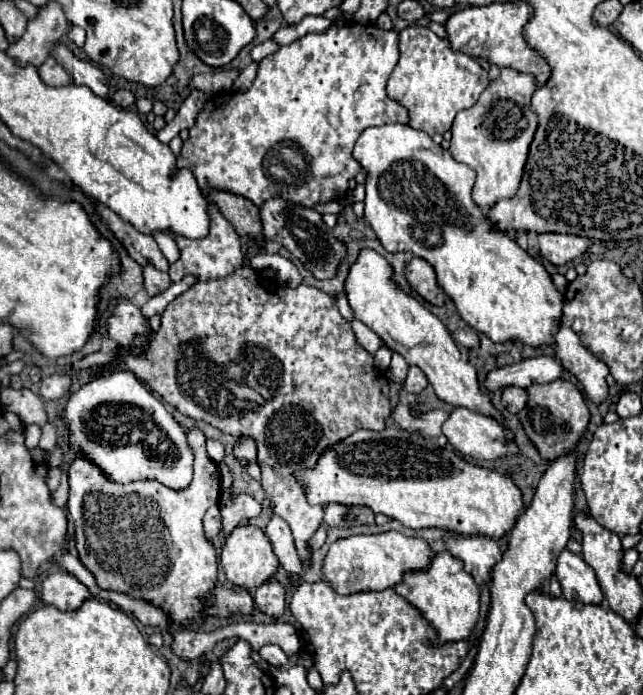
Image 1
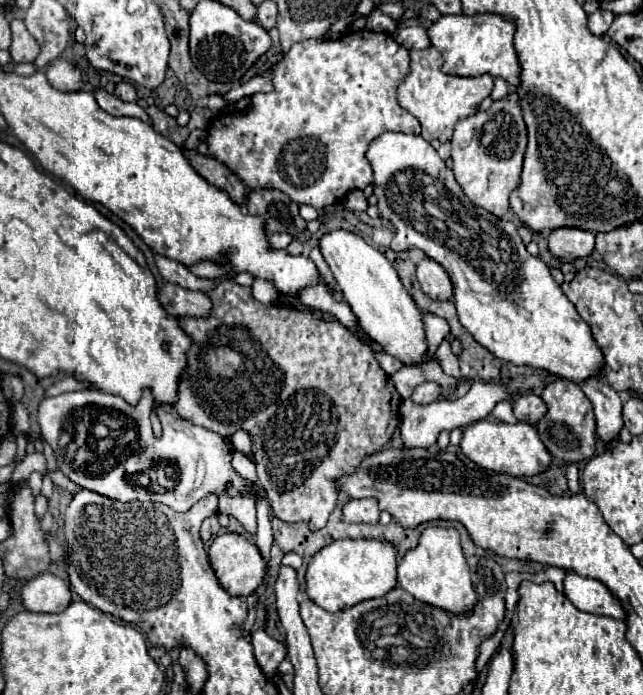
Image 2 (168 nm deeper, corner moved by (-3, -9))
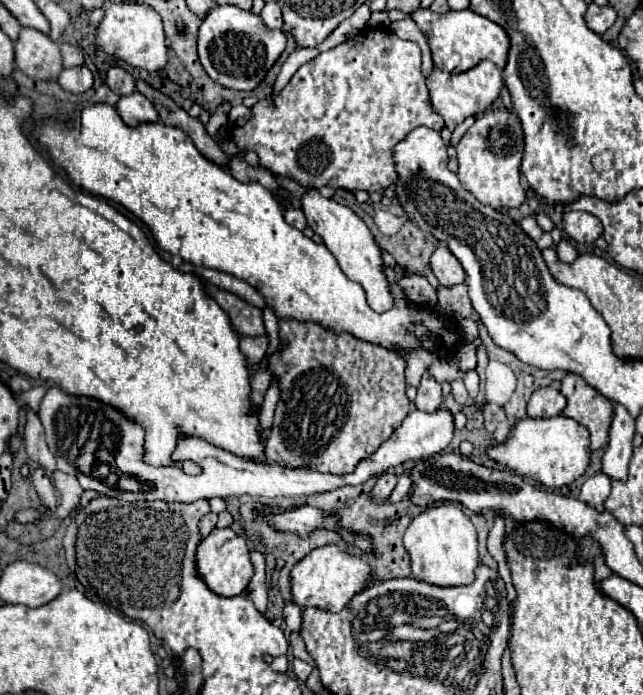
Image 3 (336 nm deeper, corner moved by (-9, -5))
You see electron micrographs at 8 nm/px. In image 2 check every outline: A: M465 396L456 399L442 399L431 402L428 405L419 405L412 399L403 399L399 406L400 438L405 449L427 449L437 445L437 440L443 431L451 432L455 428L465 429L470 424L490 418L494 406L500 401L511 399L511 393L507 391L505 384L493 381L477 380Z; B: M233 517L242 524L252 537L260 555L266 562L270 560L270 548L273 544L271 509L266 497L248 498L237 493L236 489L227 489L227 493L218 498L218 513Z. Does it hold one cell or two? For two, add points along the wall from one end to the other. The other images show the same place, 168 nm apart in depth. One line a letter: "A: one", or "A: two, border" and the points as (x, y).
A: one
B: two, border (255, 499), (256, 518), (255, 536)

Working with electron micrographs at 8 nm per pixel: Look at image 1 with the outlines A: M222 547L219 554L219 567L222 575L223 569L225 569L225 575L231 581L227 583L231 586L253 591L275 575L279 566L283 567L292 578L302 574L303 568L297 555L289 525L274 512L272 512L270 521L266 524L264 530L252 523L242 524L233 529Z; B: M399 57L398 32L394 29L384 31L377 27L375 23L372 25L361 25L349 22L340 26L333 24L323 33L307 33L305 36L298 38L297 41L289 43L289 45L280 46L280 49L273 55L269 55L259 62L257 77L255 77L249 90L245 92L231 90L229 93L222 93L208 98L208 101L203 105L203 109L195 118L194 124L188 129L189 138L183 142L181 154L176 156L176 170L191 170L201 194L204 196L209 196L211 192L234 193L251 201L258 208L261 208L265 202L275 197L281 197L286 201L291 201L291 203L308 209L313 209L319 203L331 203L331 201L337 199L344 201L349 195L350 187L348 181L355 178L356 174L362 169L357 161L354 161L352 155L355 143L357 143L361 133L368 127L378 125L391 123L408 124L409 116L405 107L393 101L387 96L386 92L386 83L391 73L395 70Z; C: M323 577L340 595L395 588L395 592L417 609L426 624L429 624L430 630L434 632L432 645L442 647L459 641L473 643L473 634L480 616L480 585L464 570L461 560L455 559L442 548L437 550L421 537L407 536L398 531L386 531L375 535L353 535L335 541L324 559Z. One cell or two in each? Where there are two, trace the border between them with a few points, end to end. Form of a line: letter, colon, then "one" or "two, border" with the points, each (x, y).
A: two, border (264, 530), (263, 532), (268, 538), (280, 565)
B: one
C: two, border (437, 550), (430, 566), (426, 570), (409, 571), (402, 581), (393, 587)

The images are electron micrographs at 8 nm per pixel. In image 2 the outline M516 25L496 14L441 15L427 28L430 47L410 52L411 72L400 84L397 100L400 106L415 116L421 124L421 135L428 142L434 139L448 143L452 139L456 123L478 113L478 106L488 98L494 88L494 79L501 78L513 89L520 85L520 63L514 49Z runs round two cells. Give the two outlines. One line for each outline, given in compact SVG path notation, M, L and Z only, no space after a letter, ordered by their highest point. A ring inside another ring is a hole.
M496 14L441 15L427 28L431 45L443 58L442 72L453 76L474 77L490 74L501 78L513 89L520 85L520 63L514 49L516 25Z
M432 45L424 50L412 50L410 59L411 72L398 88L398 103L419 120L424 140L430 142L436 139L448 143L452 139L456 123L478 113L482 100L491 95L495 77L488 73L462 77L442 72L443 58Z

